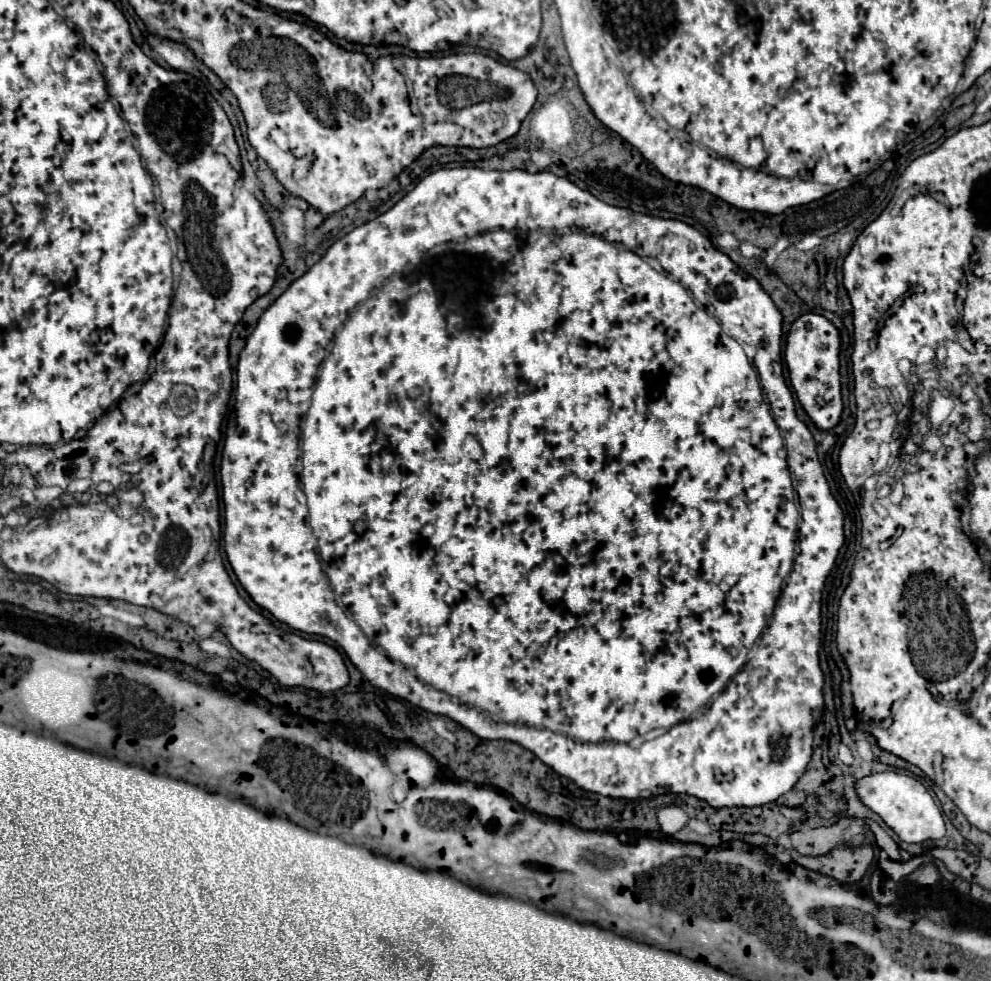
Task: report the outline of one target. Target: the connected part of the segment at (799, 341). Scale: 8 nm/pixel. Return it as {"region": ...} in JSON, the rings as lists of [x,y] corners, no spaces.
{"region":[[[803,314],[791,324],[785,342],[785,362],[791,386],[807,416],[823,430],[831,430],[841,416],[841,380],[839,380],[839,330],[819,314]]]}

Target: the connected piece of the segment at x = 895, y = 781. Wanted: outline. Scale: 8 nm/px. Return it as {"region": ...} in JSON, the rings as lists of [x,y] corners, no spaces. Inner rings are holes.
{"region":[[[879,772],[869,774],[855,784],[855,792],[861,798],[861,802],[879,814],[883,822],[903,840],[903,842],[925,842],[925,840],[937,840],[945,834],[945,822],[941,816],[941,810],[937,808],[935,800],[927,792],[927,788],[905,774],[899,772]]]}

